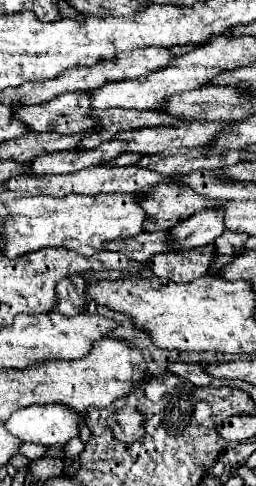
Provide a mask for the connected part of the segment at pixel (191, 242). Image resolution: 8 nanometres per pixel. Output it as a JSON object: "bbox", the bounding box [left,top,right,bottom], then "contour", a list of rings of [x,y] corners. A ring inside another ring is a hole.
{"bbox":[168,211,224,251],"contour":[[[200,211],[190,219],[180,221],[172,231],[168,243],[172,251],[190,251],[214,243],[216,237],[224,233],[224,213],[222,211]]]}

